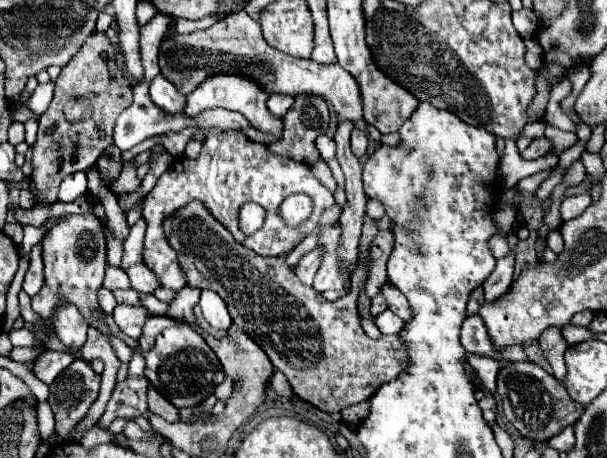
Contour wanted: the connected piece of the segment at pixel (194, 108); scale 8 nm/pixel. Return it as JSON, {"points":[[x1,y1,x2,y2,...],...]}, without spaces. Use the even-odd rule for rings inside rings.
{"points":[[216,74,216,76,206,78,198,86,198,90,192,90,186,96,186,104,182,108,182,116,194,118,200,112,210,110,210,108,226,108,226,110,234,110,234,112,244,114,252,122,254,128,258,128,262,132,272,132,272,134,276,134,280,138,282,136,282,122,268,112,268,108,266,108,268,96,270,94,266,94,266,90,262,90,254,80,250,80,246,76,240,76,240,74]]}

